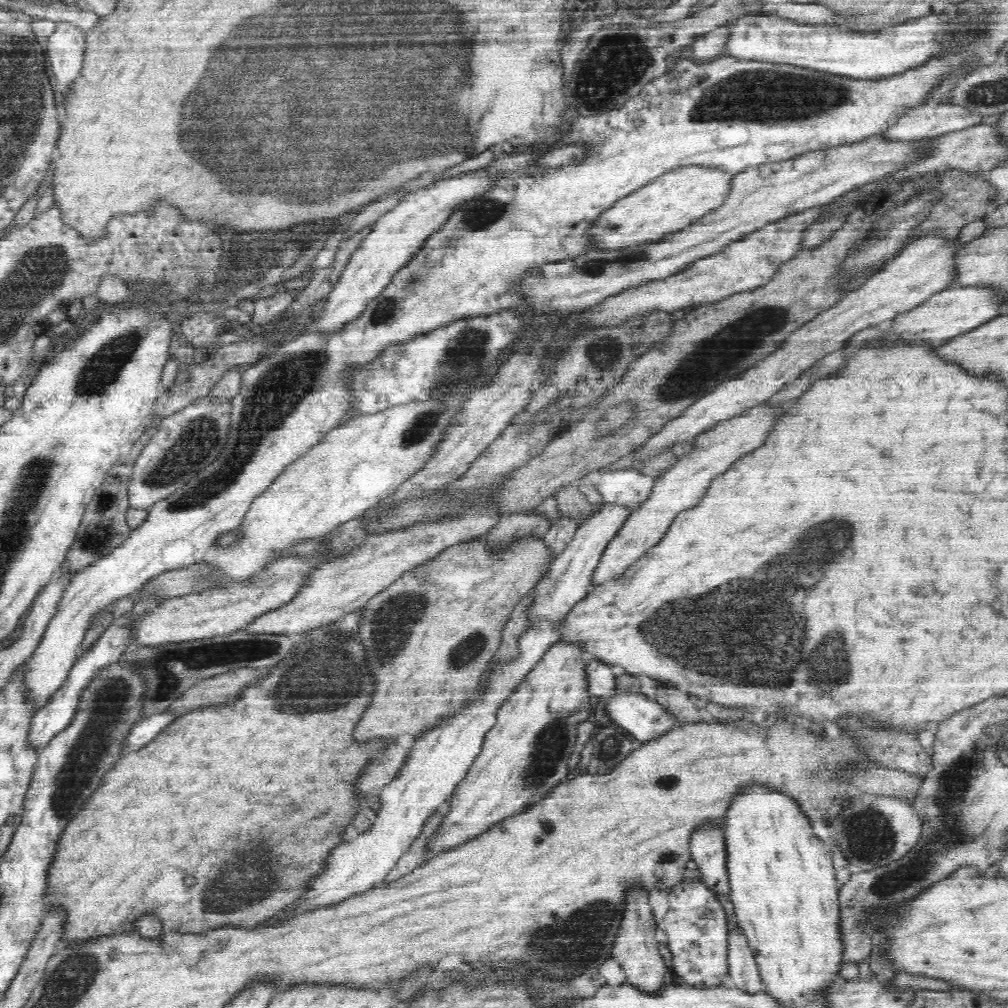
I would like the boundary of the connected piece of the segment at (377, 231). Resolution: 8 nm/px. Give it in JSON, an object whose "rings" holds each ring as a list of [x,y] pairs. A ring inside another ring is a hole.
{"rings":[[[487,166],[473,172],[454,174],[447,179],[440,178],[426,188],[408,192],[392,210],[378,217],[368,234],[360,240],[345,264],[338,284],[329,293],[327,309],[319,316],[319,324],[312,326],[311,331],[336,331],[349,319],[360,316],[362,310],[387,289],[396,274],[412,262],[424,243],[450,222],[456,210],[480,198],[508,177],[510,173],[506,167]]]}

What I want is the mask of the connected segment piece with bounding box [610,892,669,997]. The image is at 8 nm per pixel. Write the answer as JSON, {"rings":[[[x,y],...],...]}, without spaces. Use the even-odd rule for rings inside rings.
{"rings":[[[632,893],[631,898],[628,898],[627,909],[610,952],[610,956],[619,962],[618,966],[624,969],[626,984],[636,989],[636,992],[652,997],[659,996],[663,992],[669,973],[658,951],[659,943],[654,937],[656,928],[657,924],[652,918],[652,911],[648,905],[648,896],[644,896],[644,893]]]}

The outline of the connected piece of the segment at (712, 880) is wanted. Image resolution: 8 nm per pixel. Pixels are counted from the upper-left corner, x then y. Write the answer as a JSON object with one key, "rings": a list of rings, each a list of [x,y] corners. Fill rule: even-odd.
{"rings":[[[704,829],[692,837],[691,855],[702,880],[714,893],[731,896],[728,853],[723,830]]]}

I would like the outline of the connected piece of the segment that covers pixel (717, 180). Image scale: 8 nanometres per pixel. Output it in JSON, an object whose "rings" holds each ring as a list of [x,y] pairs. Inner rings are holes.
{"rings":[[[691,166],[659,176],[654,182],[621,198],[614,206],[598,214],[581,240],[591,252],[616,253],[642,245],[655,245],[687,229],[724,202],[730,190],[731,175],[715,168]]]}

